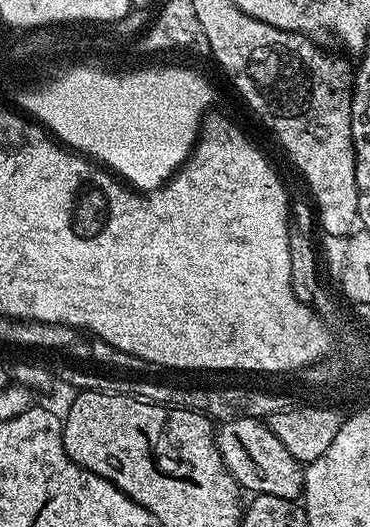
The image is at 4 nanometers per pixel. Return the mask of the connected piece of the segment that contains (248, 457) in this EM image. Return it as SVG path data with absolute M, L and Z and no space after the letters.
M238 418L223 421L216 436L218 450L228 471L247 494L276 495L289 501L298 501L301 498L303 466L292 455L288 455L288 447L284 447L284 443L276 439L265 420Z

